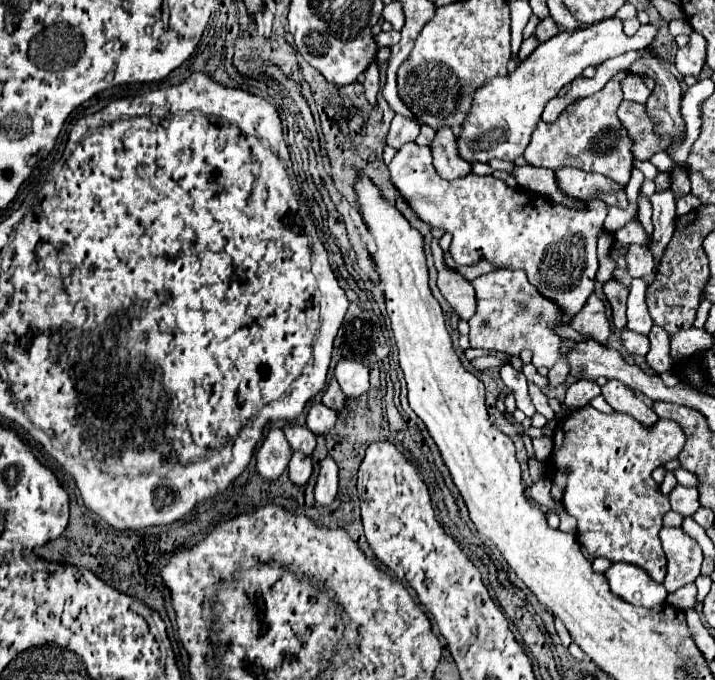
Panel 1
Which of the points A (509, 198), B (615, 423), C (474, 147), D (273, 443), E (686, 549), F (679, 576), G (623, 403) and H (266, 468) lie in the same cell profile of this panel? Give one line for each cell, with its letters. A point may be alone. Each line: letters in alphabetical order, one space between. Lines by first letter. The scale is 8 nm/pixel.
A
B
C
D H
E F
G

